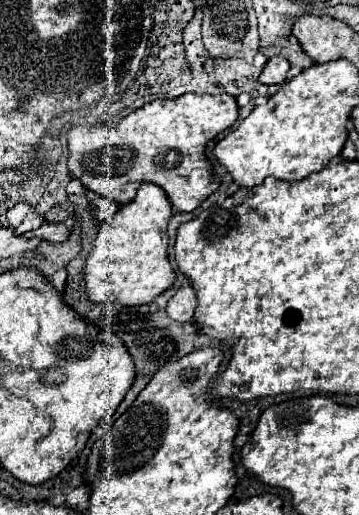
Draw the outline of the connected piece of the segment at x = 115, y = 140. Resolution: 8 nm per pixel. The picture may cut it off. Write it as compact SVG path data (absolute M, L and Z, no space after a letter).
M228 93L154 99L120 119L116 125L72 127L68 131L68 171L86 189L108 197L118 205L130 203L142 183L154 183L164 189L178 213L190 213L218 189L218 183L212 183L204 145L232 127L236 119L238 105Z

